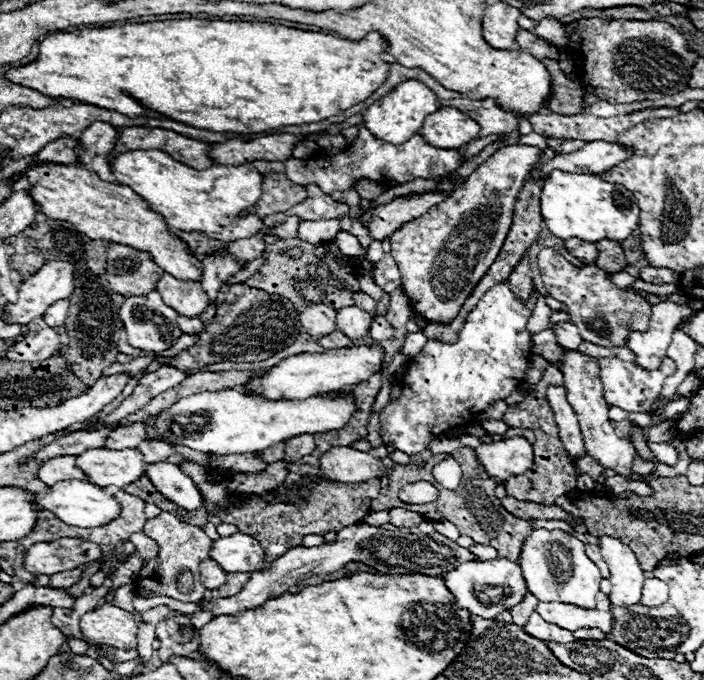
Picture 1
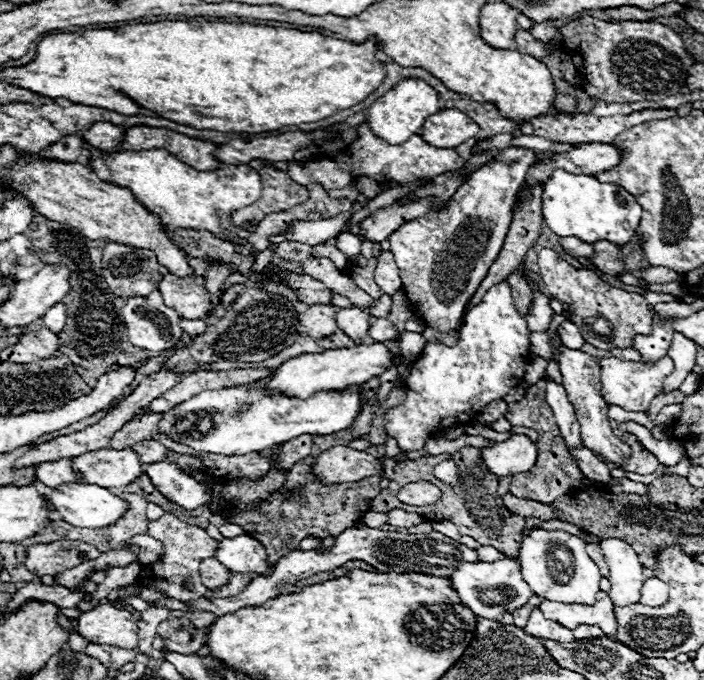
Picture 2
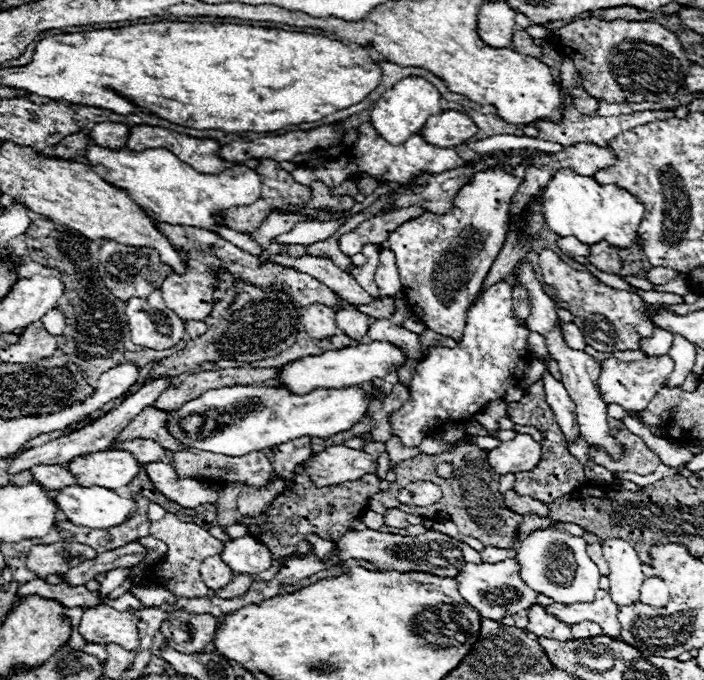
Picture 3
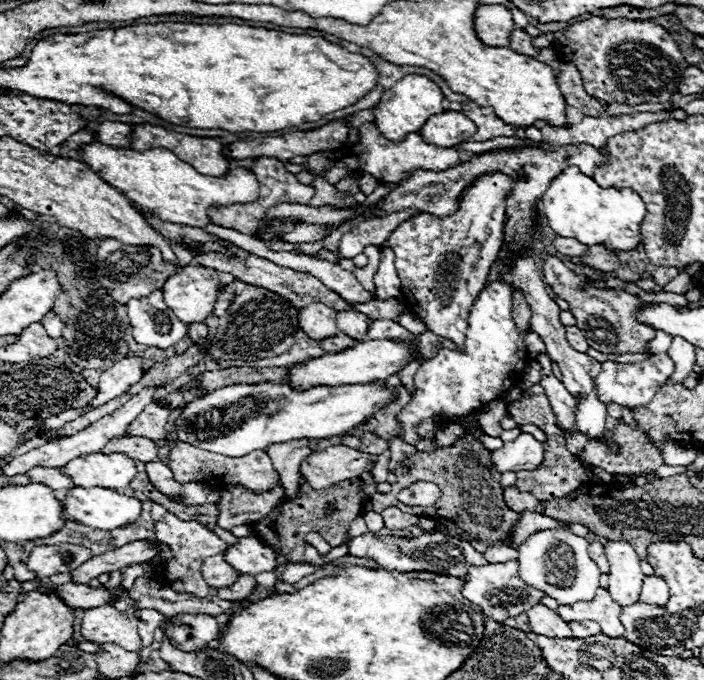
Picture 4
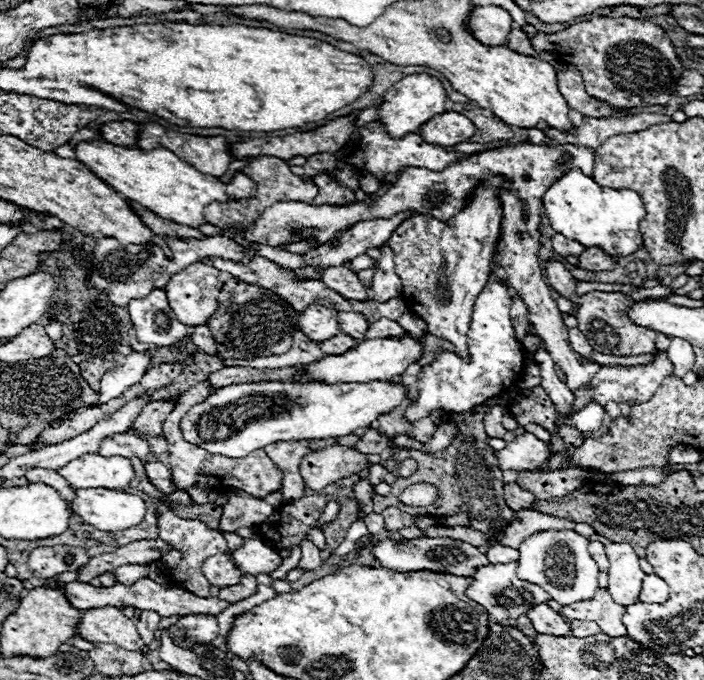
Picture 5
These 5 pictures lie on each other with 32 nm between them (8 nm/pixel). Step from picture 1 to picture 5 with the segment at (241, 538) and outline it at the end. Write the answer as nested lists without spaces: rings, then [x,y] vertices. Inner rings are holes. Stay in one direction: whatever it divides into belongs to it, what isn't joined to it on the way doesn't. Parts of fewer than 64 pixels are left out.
[[[244,538],[242,546],[238,550],[230,550],[228,554],[244,574],[254,574],[254,576],[264,572],[274,572],[282,562],[276,548],[254,538]]]

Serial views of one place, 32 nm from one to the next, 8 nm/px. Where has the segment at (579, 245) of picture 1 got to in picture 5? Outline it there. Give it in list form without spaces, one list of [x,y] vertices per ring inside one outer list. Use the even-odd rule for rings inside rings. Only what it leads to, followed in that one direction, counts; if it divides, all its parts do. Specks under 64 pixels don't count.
[[[554,234],[552,246],[554,246],[554,250],[556,250],[558,254],[562,254],[562,256],[572,256],[572,254],[574,254],[574,240],[564,238],[562,234]]]

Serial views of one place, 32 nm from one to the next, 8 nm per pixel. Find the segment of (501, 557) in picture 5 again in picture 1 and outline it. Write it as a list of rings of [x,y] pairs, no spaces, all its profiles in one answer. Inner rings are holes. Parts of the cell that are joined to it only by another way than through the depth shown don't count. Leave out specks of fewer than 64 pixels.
[[[474,544],[468,548],[476,558],[482,558],[482,560],[490,560],[490,558],[498,558],[496,550],[492,546],[484,546],[484,544]]]

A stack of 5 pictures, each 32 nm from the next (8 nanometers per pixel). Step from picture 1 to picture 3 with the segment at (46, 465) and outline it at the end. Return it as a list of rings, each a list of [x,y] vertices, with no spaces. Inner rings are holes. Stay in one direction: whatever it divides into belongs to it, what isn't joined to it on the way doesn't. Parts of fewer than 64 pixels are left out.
[[[68,462],[54,466],[34,466],[32,474],[34,474],[34,482],[40,482],[50,490],[60,490],[62,486],[70,486],[76,482],[76,476],[70,474],[68,470]]]

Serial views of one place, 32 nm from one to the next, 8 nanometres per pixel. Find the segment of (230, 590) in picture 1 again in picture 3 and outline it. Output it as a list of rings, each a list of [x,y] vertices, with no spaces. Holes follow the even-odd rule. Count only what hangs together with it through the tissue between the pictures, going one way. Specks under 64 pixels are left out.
[[[236,574],[234,580],[228,586],[216,590],[216,596],[218,598],[234,598],[234,596],[240,596],[240,594],[244,594],[250,588],[252,580],[254,578],[250,574]]]

